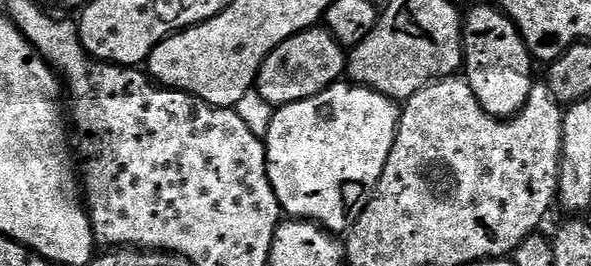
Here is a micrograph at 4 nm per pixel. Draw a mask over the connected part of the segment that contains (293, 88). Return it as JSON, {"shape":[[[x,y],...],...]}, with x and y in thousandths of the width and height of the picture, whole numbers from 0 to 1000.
{"shape":[[[531,102],[501,124],[486,147],[442,244],[435,271],[431,346],[445,357],[452,387],[464,402],[506,387],[513,372],[526,372],[526,357],[540,357],[553,327],[572,316],[587,259],[587,199],[577,180],[555,109]]]}

